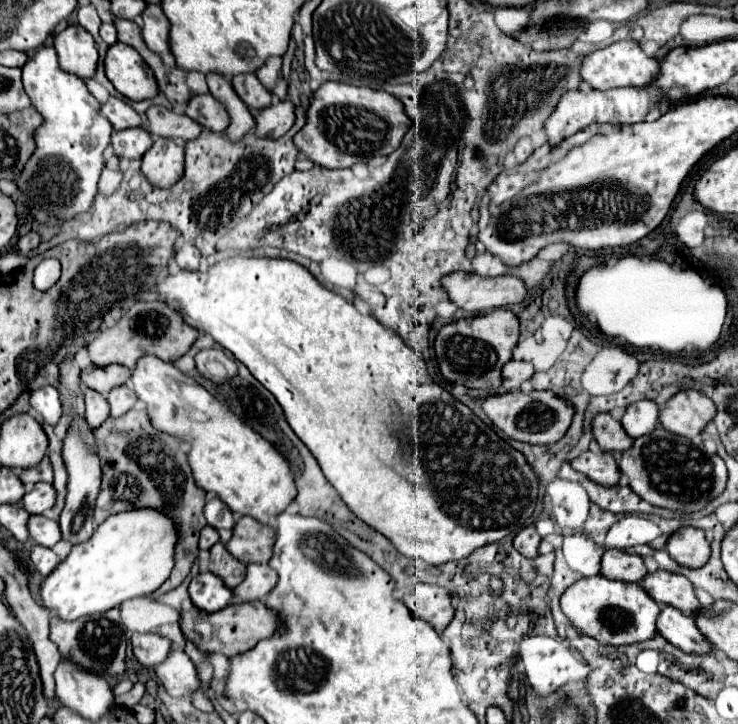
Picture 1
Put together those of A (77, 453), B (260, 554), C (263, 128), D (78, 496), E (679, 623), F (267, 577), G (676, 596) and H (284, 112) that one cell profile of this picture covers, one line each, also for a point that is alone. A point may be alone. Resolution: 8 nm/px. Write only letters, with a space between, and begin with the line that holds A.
A D
B
C H
E
F
G

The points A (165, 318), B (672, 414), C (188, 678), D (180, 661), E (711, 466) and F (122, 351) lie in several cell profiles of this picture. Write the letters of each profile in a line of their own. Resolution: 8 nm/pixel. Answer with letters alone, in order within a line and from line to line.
A F
B
C D
E

